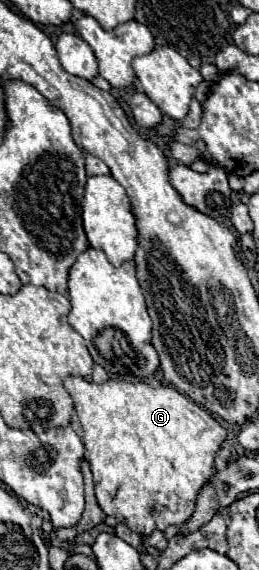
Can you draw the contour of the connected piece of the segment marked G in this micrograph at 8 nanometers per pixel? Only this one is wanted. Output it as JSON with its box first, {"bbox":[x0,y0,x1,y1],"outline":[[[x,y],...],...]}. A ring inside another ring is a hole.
{"bbox":[65,376,227,536],"outline":[[[69,376],[65,380],[65,388],[67,388],[67,392],[71,394],[71,398],[75,402],[75,412],[79,416],[81,426],[83,426],[83,432],[85,432],[83,434],[83,444],[87,448],[85,450],[85,458],[91,464],[91,472],[95,484],[94,492],[101,510],[105,514],[109,514],[109,516],[115,516],[119,522],[127,524],[133,532],[137,532],[141,536],[149,536],[155,530],[164,532],[165,528],[169,528],[169,526],[179,526],[179,524],[187,522],[189,516],[195,510],[195,502],[197,502],[199,490],[211,480],[211,476],[215,472],[213,462],[215,462],[217,450],[221,448],[221,444],[227,438],[227,430],[209,412],[205,412],[203,408],[199,408],[193,400],[189,400],[187,396],[183,396],[181,392],[177,392],[171,386],[151,386],[147,382],[127,382],[127,380],[107,380],[103,384],[93,384],[93,382],[87,382],[85,378],[73,378],[73,376]]]}

